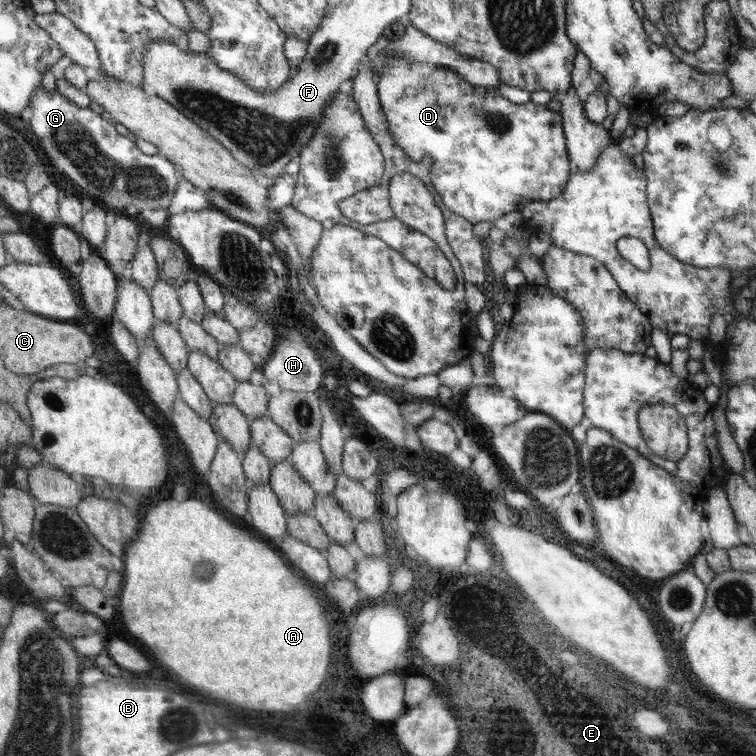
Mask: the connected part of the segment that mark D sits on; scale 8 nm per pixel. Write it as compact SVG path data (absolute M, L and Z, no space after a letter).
M388 58L382 66L382 72L376 80L379 90L380 105L383 106L383 112L387 115L387 126L394 136L395 143L407 153L416 163L420 163L422 158L429 154L432 159L431 181L435 192L441 196L441 202L452 212L459 213L466 220L477 222L497 222L502 221L504 214L521 210L525 204L532 201L549 201L558 199L563 191L566 190L568 179L571 179L569 156L567 153L567 141L563 132L563 117L554 111L550 111L548 106L537 106L532 102L527 104L513 104L510 100L502 97L494 87L477 87L470 84L467 80L460 77L459 73L452 72L451 69L442 68L436 64L424 64L424 62L410 62L410 60L396 60Z

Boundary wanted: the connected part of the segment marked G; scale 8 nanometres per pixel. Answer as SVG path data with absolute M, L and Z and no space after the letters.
M37 88L28 107L32 112L30 126L39 140L36 147L64 176L82 186L86 196L106 204L114 214L128 217L148 208L170 206L181 180L176 166L160 152L155 156L142 154L132 140L120 135L100 114L88 107L80 108L57 90Z

